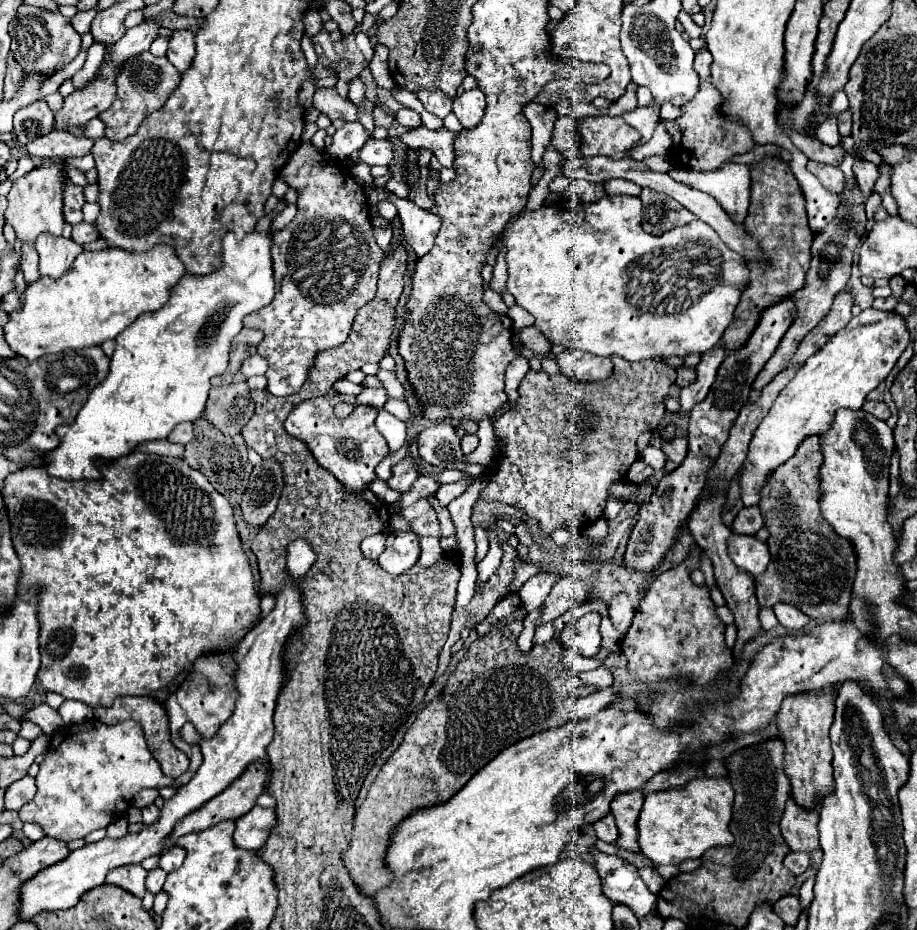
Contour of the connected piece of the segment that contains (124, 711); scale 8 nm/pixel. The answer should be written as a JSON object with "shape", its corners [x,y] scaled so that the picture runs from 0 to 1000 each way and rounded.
{"shape":[[[133,748],[133,751],[126,751],[120,761],[105,759],[105,761],[100,761],[100,766],[103,766],[103,772],[109,774],[109,776],[113,776],[113,778],[126,778],[126,776],[133,776],[133,774],[140,774],[140,772],[153,776],[153,781],[157,783],[157,789],[159,789],[164,809],[166,809],[168,815],[174,819],[174,824],[177,824],[177,828],[181,830],[181,834],[194,837],[194,834],[198,834],[198,832],[205,828],[207,817],[205,817],[205,813],[203,813],[201,809],[196,809],[194,804],[188,802],[188,798],[185,798],[185,785],[183,785],[183,770],[181,770],[179,757],[170,755],[170,751]]]}

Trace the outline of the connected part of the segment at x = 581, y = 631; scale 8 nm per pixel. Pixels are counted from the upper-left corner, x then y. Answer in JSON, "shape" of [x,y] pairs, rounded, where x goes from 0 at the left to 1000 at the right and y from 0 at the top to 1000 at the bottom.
{"shape":[[[643,658],[619,671],[613,680],[613,690],[635,705],[650,705],[654,701],[654,658]]]}

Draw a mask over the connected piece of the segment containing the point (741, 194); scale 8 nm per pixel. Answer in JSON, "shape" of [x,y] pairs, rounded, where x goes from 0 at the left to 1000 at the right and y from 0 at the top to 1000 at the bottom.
{"shape":[[[790,176],[790,181],[783,181],[781,185],[755,185],[752,181],[733,181],[728,187],[737,196],[746,196],[759,204],[766,204],[774,211],[779,211],[785,222],[792,226],[803,241],[811,241],[816,232],[816,222],[818,222],[818,181],[811,176]]]}

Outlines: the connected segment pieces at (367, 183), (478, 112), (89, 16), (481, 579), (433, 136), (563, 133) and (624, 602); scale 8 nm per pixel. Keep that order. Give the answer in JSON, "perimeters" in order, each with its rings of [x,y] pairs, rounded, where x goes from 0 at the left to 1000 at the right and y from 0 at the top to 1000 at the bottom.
{"perimeters":[[[[397,176],[386,178],[386,181],[384,181],[384,189],[386,189],[397,202],[403,202],[406,196],[408,196],[408,191],[406,191],[406,187],[403,187],[403,181],[397,178]]],[[[517,95],[495,105],[493,120],[499,125],[506,138],[517,138],[528,125],[528,116],[530,116],[530,103],[526,97]]],[[[100,9],[100,11],[94,11],[94,13],[85,13],[81,19],[79,19],[79,28],[83,30],[83,34],[92,37],[98,32],[98,24],[103,22],[107,9]]],[[[530,566],[534,591],[526,604],[521,604],[521,624],[519,624],[519,641],[526,639],[526,630],[534,624],[534,619],[543,613],[545,602],[547,602],[547,587],[543,585],[543,574],[539,572],[537,566]]],[[[458,135],[456,140],[445,140],[441,142],[435,148],[438,148],[438,153],[443,157],[462,157],[467,161],[473,163],[473,168],[478,170],[478,174],[484,178],[484,181],[493,181],[495,176],[495,146],[493,142],[489,142],[486,138],[478,140],[478,142],[471,142],[467,140],[465,135]]],[[[613,125],[606,129],[602,140],[600,157],[606,163],[617,163],[632,157],[632,146],[628,146],[628,129],[622,125]]],[[[676,639],[676,641],[672,641],[670,645],[665,645],[663,662],[665,662],[665,667],[667,667],[667,671],[670,671],[670,675],[672,675],[674,680],[685,680],[685,675],[687,675],[687,671],[689,671],[691,654],[689,654],[687,645],[685,645],[680,639]]]]}

